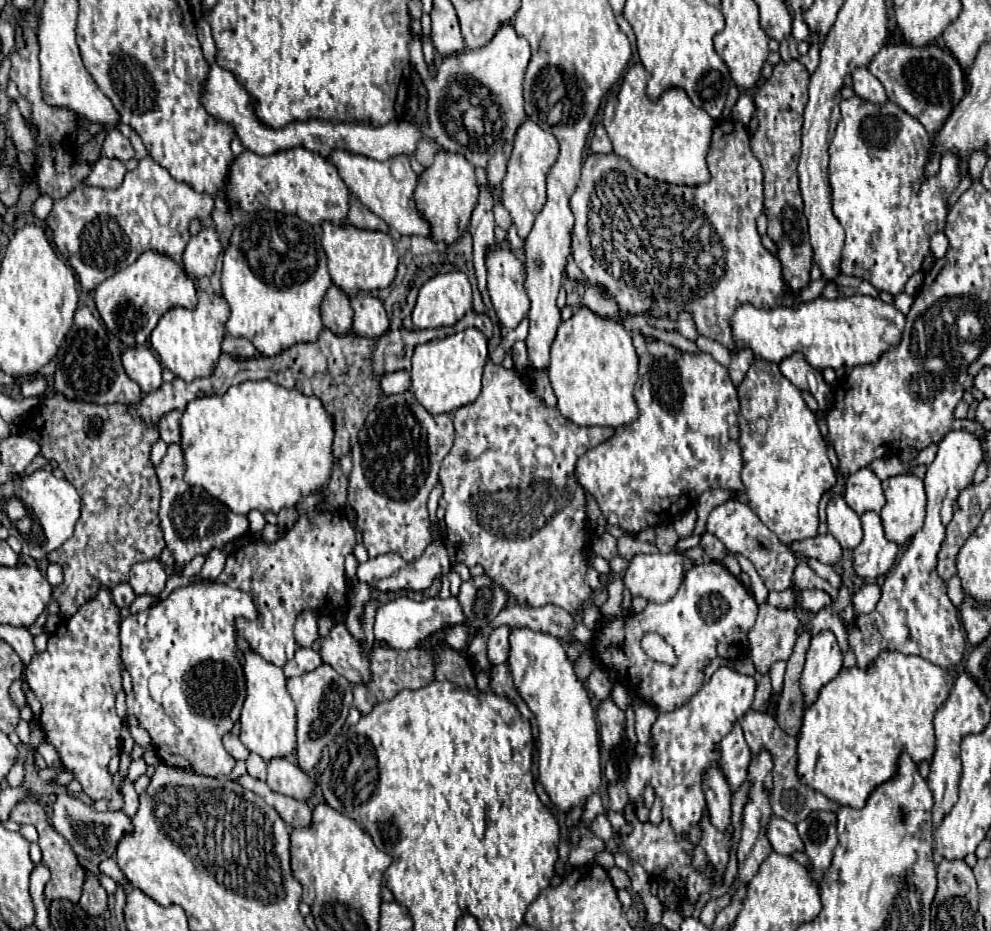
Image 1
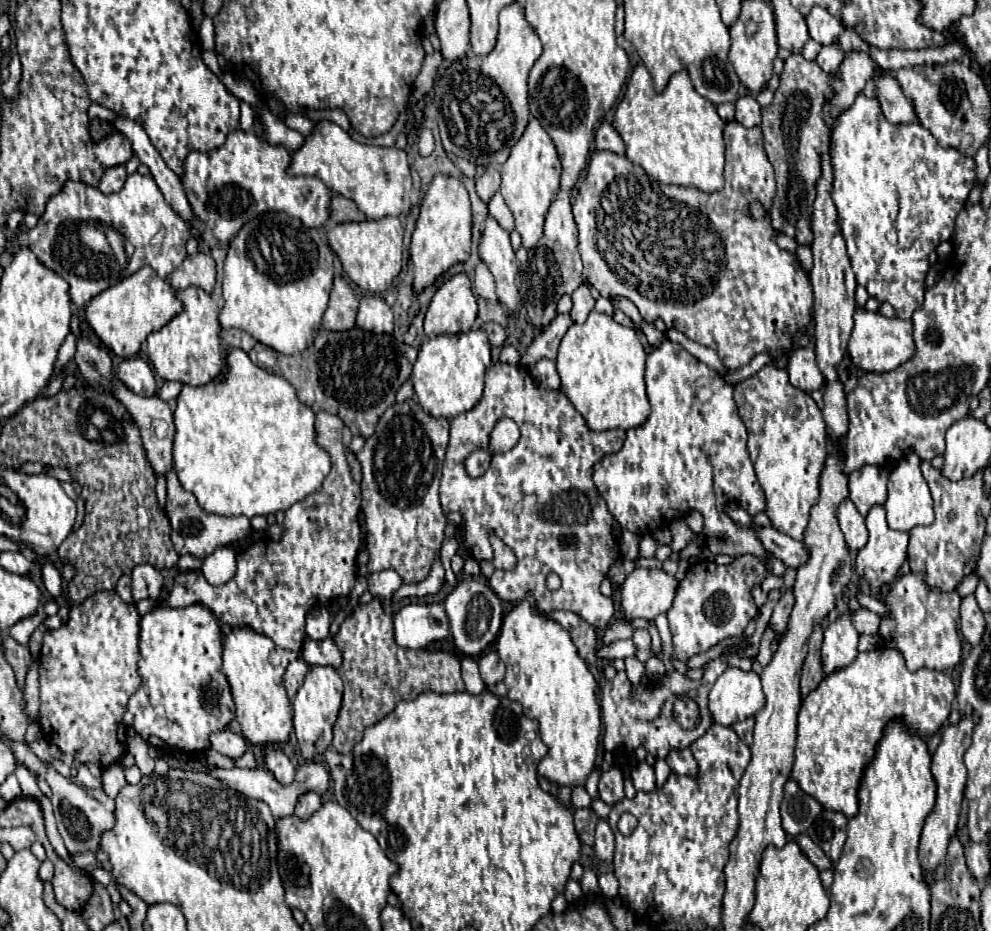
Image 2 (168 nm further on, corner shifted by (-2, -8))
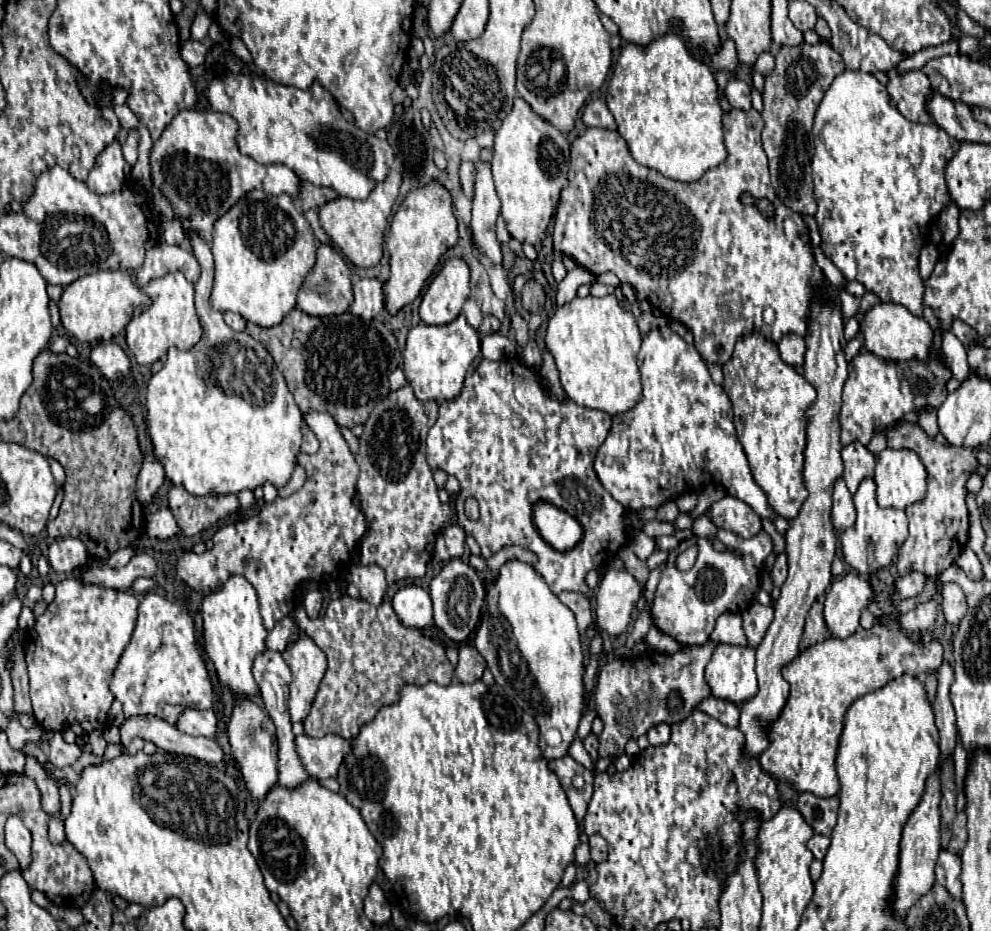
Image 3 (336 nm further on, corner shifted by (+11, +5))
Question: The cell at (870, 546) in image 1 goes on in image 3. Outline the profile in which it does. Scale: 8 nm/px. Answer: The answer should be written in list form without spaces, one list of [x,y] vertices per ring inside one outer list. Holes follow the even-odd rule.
[[[864,480],[854,494],[856,504],[856,524],[842,532],[842,553],[844,560],[854,568],[858,574],[872,574],[892,562],[892,556],[898,552],[902,542],[908,536],[908,520],[902,510],[896,508],[880,508],[876,504],[876,484],[874,480]]]

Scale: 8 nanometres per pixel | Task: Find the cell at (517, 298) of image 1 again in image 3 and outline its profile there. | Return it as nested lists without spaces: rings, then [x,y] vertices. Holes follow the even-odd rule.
[[[478,162],[476,188],[472,198],[472,222],[468,226],[478,250],[490,258],[492,264],[502,264],[502,248],[496,238],[496,216],[500,212],[500,200],[494,190],[490,166]]]

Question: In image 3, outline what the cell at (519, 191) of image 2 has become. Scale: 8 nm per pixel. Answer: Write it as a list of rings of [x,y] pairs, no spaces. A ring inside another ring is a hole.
[[[516,98],[512,112],[502,120],[500,130],[494,136],[492,150],[492,176],[496,194],[502,202],[500,212],[506,220],[506,228],[518,242],[528,242],[540,248],[546,236],[546,226],[558,206],[560,190],[568,184],[568,138],[536,116],[522,98]]]

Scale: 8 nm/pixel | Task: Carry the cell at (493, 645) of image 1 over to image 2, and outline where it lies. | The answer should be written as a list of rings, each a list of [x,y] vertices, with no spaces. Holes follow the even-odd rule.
[[[487,651],[479,657],[477,661],[479,665],[479,673],[481,673],[481,679],[487,687],[503,681],[503,675],[505,675],[505,667],[503,667],[503,661],[499,659],[497,651]]]

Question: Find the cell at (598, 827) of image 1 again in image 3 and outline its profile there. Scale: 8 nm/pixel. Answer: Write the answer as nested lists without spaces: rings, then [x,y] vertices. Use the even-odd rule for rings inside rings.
[[[592,834],[588,844],[590,844],[590,856],[594,862],[602,862],[608,856],[608,844],[600,834]]]

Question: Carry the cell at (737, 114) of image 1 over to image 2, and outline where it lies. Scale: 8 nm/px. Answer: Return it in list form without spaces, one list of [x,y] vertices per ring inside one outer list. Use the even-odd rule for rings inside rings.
[[[751,95],[739,97],[735,107],[737,107],[735,109],[735,119],[739,123],[743,123],[745,127],[755,127],[755,125],[761,123],[761,105]]]

